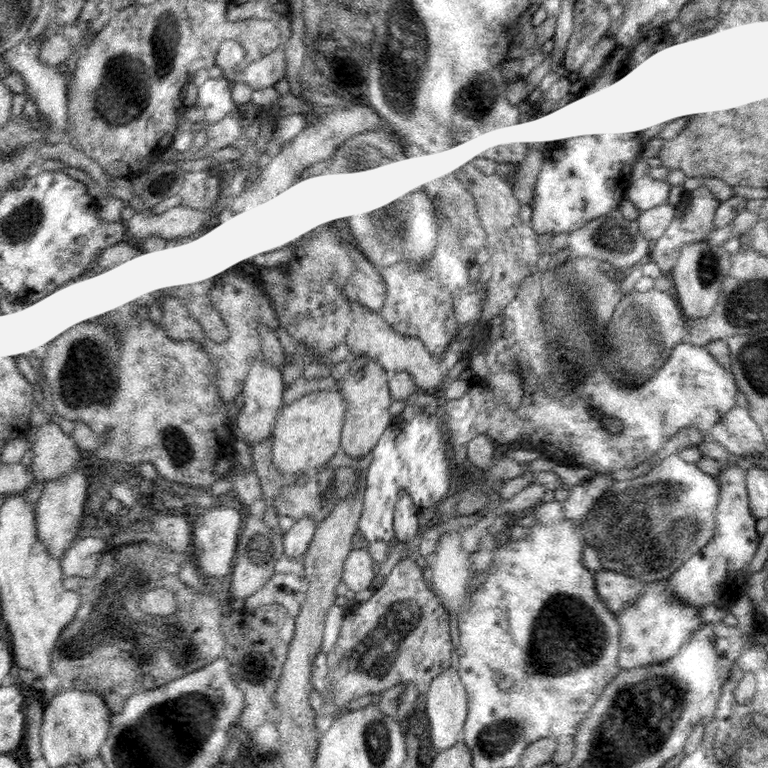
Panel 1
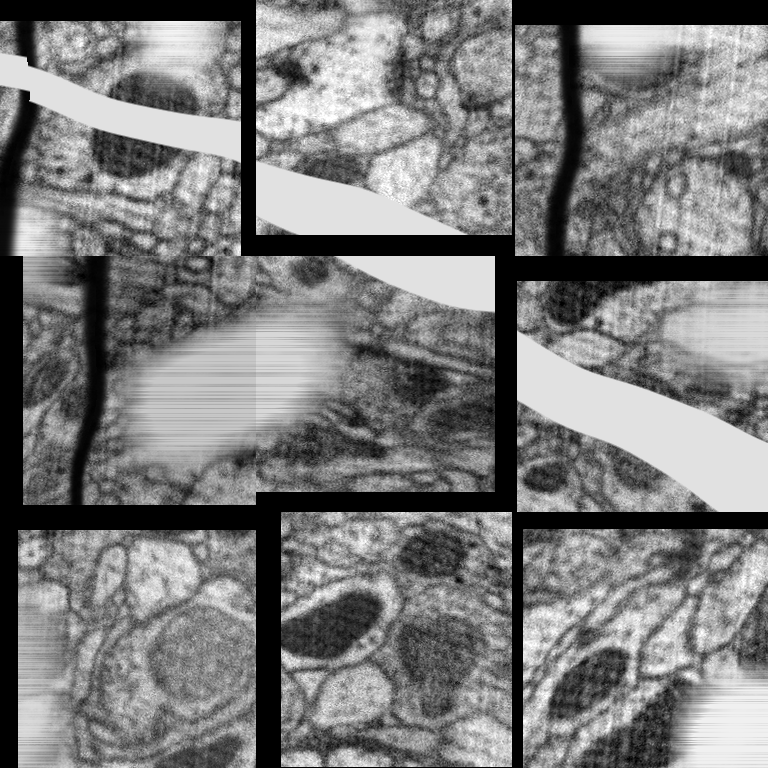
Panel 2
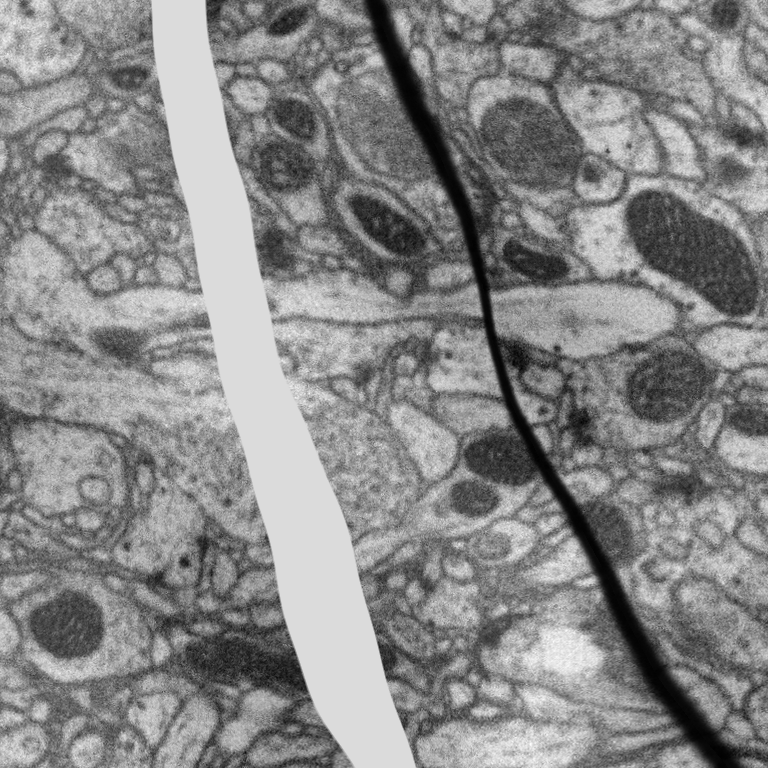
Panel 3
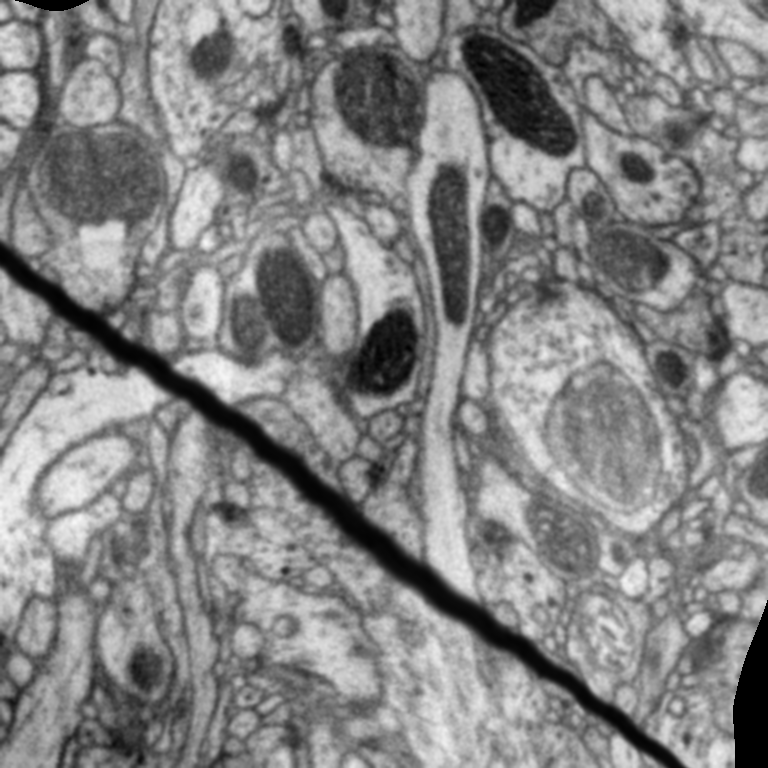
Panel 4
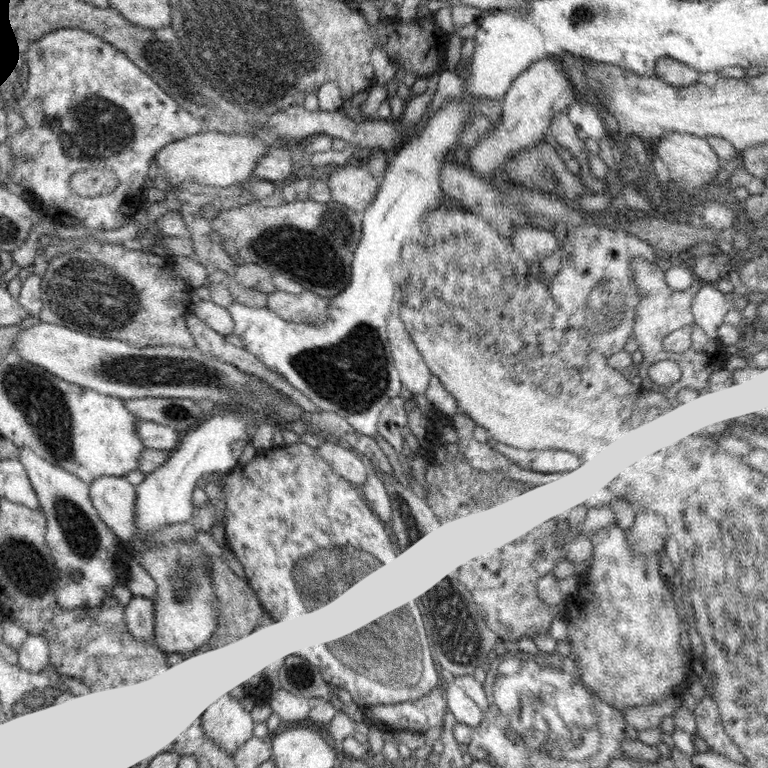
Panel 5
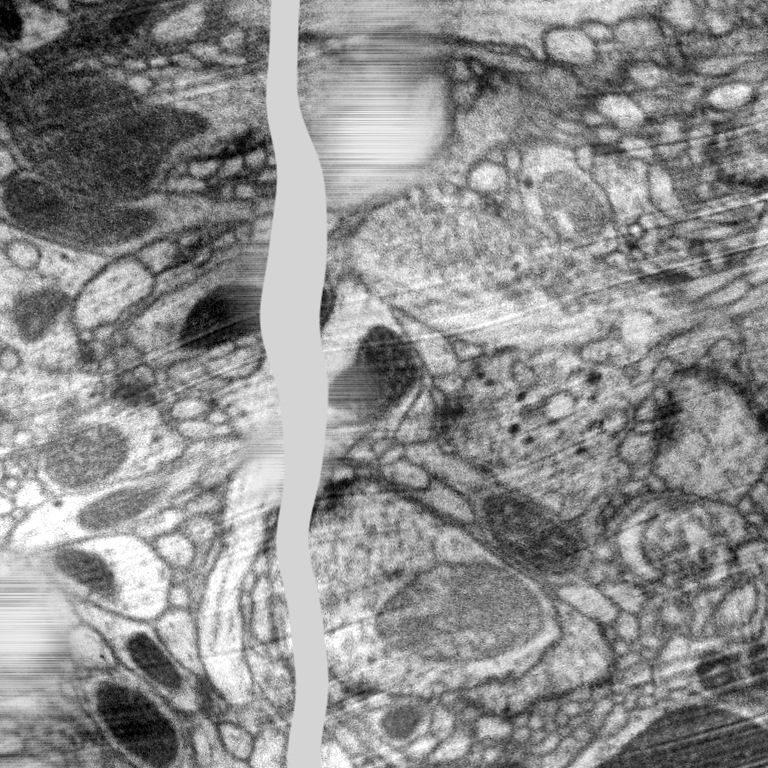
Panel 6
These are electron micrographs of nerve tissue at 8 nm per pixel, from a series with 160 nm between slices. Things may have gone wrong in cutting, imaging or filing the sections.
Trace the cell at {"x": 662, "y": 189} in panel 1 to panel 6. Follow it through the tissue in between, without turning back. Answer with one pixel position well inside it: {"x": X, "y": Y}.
{"x": 587, "y": 597}

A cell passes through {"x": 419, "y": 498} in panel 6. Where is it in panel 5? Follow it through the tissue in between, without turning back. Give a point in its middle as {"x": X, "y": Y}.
{"x": 376, "y": 494}

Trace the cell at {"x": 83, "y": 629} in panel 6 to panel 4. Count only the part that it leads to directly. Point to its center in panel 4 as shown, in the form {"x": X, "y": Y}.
{"x": 599, "y": 101}

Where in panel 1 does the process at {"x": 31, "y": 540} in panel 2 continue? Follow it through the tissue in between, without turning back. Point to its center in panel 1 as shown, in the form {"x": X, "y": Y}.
{"x": 760, "y": 485}

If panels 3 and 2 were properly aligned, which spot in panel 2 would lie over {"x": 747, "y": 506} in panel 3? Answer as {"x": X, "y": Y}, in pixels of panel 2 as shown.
{"x": 302, "y": 519}

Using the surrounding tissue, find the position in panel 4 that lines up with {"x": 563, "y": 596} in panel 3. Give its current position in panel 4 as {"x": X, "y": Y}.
{"x": 153, "y": 235}

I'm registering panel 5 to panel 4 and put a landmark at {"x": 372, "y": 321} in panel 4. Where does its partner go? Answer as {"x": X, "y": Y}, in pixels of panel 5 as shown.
{"x": 322, "y": 346}

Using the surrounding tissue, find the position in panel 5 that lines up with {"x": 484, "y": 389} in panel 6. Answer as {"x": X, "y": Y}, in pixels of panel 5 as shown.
{"x": 443, "y": 438}

